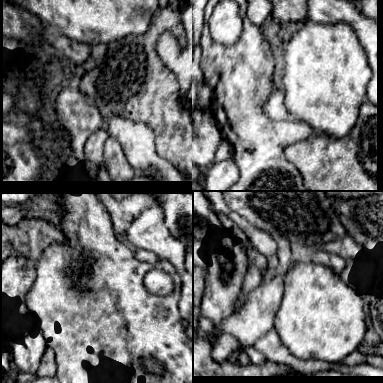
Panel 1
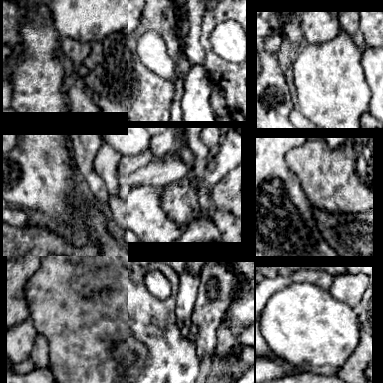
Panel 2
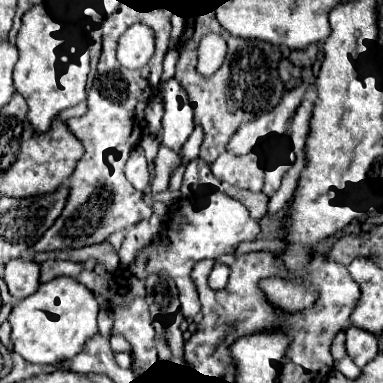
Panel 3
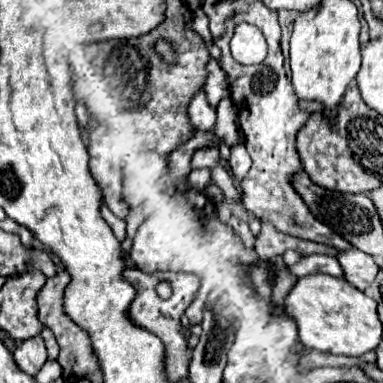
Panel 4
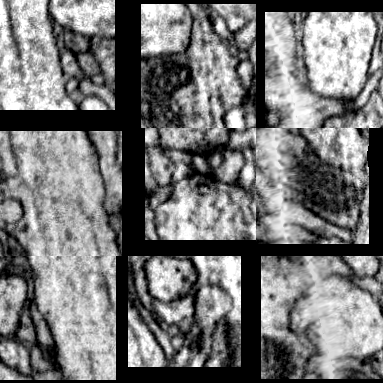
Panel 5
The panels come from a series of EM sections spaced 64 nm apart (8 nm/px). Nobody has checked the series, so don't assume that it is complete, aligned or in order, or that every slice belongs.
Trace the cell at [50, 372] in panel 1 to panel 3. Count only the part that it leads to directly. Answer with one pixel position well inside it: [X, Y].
[337, 349]

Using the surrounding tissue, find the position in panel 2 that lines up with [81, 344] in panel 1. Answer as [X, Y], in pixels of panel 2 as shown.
[80, 341]

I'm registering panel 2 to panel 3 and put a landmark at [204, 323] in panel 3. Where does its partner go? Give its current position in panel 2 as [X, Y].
[173, 329]

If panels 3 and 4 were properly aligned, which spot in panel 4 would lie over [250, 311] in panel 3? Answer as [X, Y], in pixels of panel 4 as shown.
[136, 314]

